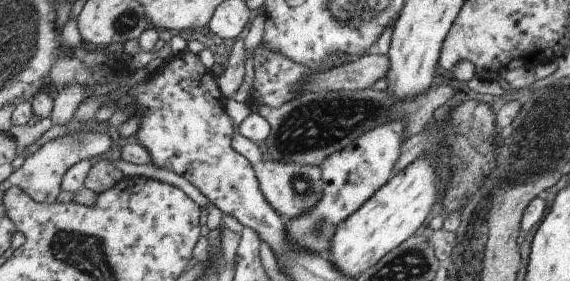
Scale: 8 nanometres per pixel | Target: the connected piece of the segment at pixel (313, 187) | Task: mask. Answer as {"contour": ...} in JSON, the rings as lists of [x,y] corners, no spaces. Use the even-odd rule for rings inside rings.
{"contour":[[[235,133],[230,140],[231,148],[251,164],[256,176],[258,187],[264,199],[283,220],[292,221],[303,213],[311,210],[319,202],[322,194],[322,176],[319,167],[287,164],[267,159],[260,151],[259,143]]]}

